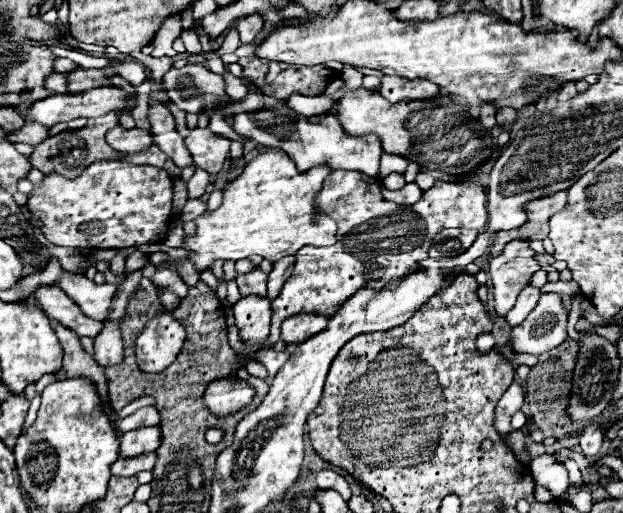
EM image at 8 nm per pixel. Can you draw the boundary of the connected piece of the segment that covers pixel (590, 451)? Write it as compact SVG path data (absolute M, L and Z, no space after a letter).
M596 423L588 425L588 427L584 429L584 433L580 435L580 447L582 447L584 457L594 457L594 455L598 455L600 447L602 447L602 439L604 439L602 429L600 429Z

